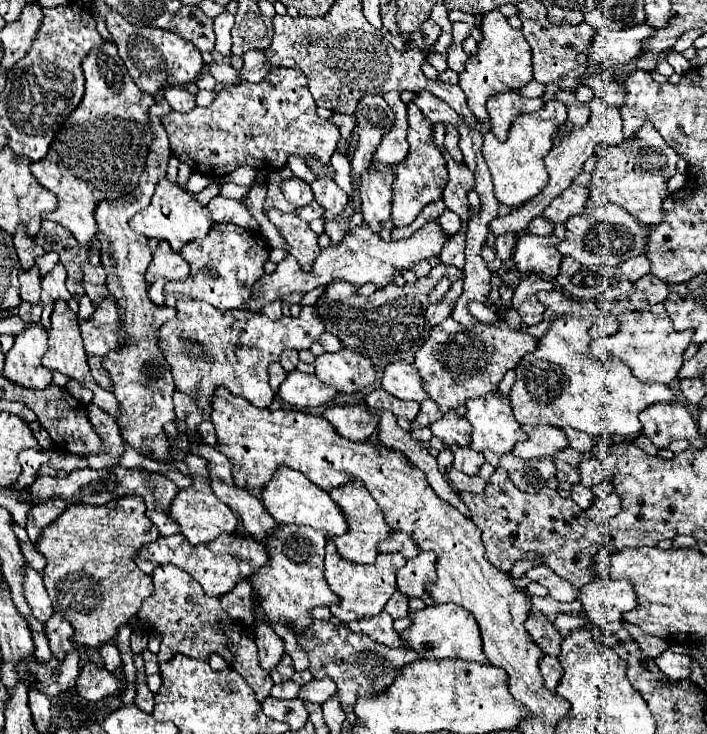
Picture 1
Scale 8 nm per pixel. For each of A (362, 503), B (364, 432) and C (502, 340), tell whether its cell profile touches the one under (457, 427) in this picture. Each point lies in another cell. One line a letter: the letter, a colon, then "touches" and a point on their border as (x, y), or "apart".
A: apart
B: apart
C: touches (454, 413)

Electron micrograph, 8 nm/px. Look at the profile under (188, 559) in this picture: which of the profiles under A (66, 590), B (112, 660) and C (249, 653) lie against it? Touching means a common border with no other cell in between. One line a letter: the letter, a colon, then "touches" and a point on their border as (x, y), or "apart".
A: touches (147, 543)
B: apart
C: touches (192, 579)

